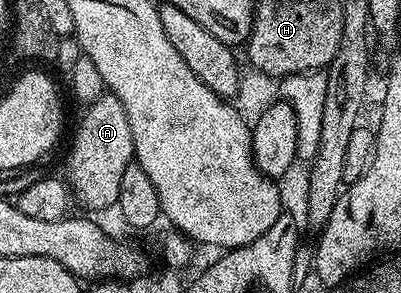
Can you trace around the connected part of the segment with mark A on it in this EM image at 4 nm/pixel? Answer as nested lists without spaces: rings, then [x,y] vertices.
[[[105,94],[99,96],[92,104],[83,109],[84,117],[80,120],[80,125],[76,128],[76,137],[72,140],[72,149],[68,152],[68,168],[72,171],[70,187],[75,199],[80,200],[91,210],[104,209],[114,206],[118,202],[118,189],[122,186],[122,173],[126,166],[133,163],[134,142],[130,134],[130,118],[126,114],[126,106],[116,96]]]

